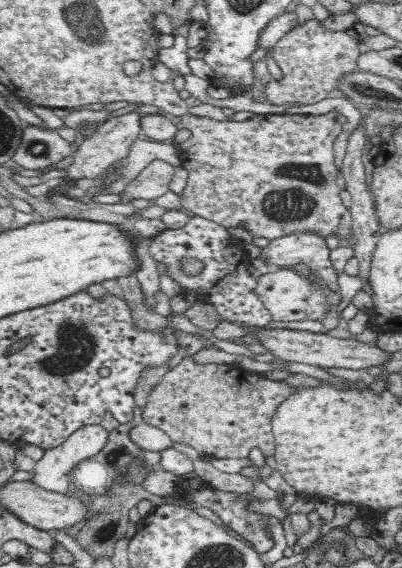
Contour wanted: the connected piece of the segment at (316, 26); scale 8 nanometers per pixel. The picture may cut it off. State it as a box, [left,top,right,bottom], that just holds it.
[265,18,360,104]

